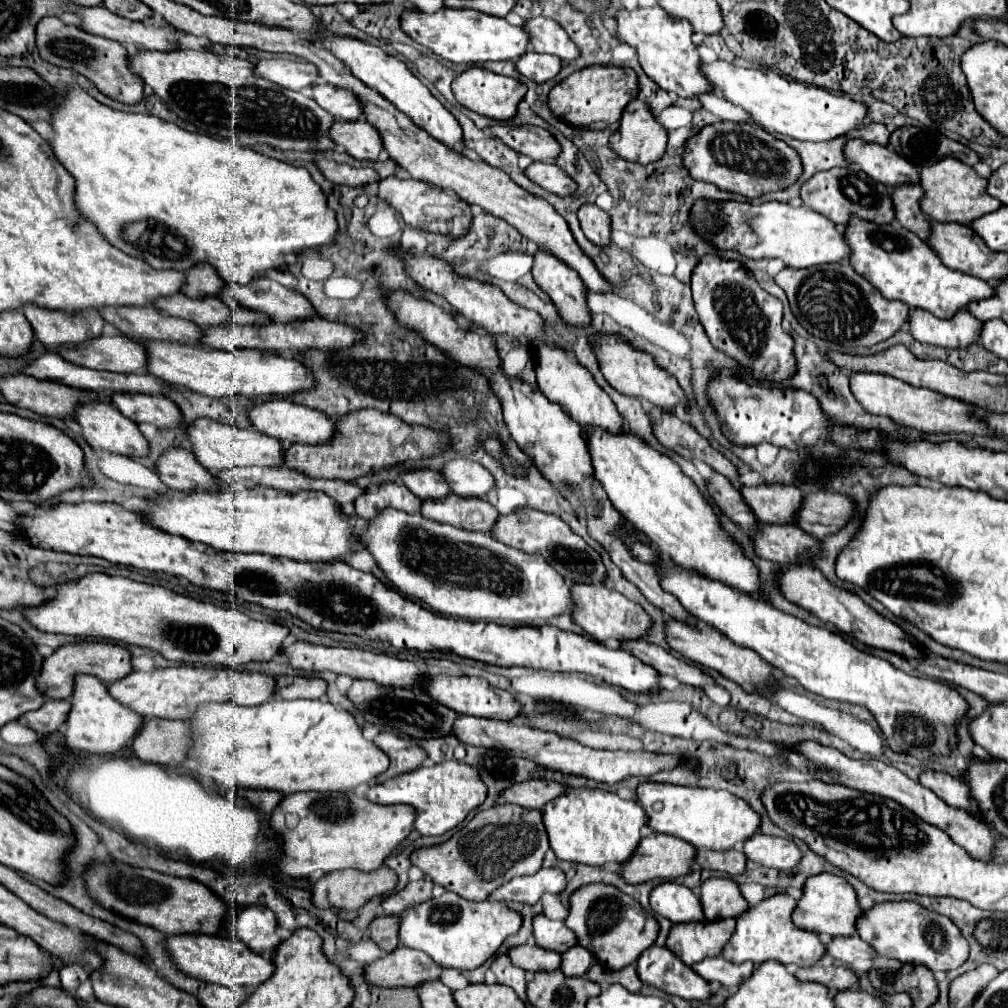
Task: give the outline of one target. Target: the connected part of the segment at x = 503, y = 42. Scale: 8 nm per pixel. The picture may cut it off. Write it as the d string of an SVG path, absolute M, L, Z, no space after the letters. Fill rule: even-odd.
M407 8L399 18L401 30L413 38L417 44L433 50L437 56L449 62L463 64L479 64L487 60L517 60L523 52L527 52L529 38L519 26L507 24L503 18L489 16L477 10L451 10L439 8L437 12L423 12L415 8Z

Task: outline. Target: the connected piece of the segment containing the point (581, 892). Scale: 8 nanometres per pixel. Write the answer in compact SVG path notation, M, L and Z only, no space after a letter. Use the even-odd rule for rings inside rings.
M587 884L577 888L569 896L569 916L565 926L575 932L577 944L587 948L605 968L623 968L633 964L637 956L649 948L659 932L657 920L645 912L639 902L615 886L609 884Z

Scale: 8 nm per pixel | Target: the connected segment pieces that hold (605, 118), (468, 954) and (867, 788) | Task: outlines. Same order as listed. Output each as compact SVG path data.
M587 66L583 70L573 72L569 78L565 78L561 84L557 84L549 92L549 108L551 112L577 128L591 128L591 130L603 130L609 124L615 124L621 118L621 112L625 104L637 96L637 76L629 68L619 66Z
M445 892L441 898L409 906L401 914L399 940L407 948L429 954L439 966L455 970L479 968L487 958L495 956L499 946L509 934L515 934L521 926L521 916L509 910L503 902L469 902L453 892Z
M797 742L789 748L795 750L797 754L801 754L815 768L815 774L819 774L819 780L839 782L843 786L849 786L849 788L855 788L855 790L861 790L861 792L869 792L869 794L875 794L875 796L885 796L889 800L895 800L901 806L915 812L915 816L921 816L921 820L927 820L929 824L947 832L947 836L955 844L965 848L971 856L977 856L979 860L991 860L989 850L993 848L993 836L991 836L987 824L979 824L977 818L973 818L969 812L963 812L959 808L945 804L929 788L907 778L903 772L899 772L891 764L887 764L883 760L853 760L853 758L847 758L845 754L841 754L839 750L821 746L817 742Z

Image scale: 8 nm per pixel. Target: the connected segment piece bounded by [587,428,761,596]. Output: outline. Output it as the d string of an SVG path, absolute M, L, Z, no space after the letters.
M601 428L587 430L587 446L595 476L613 506L655 542L661 556L671 558L677 566L697 572L707 580L719 580L749 596L759 594L759 568L745 556L743 546L721 526L719 516L695 482L669 456L635 440L629 432L613 436Z

